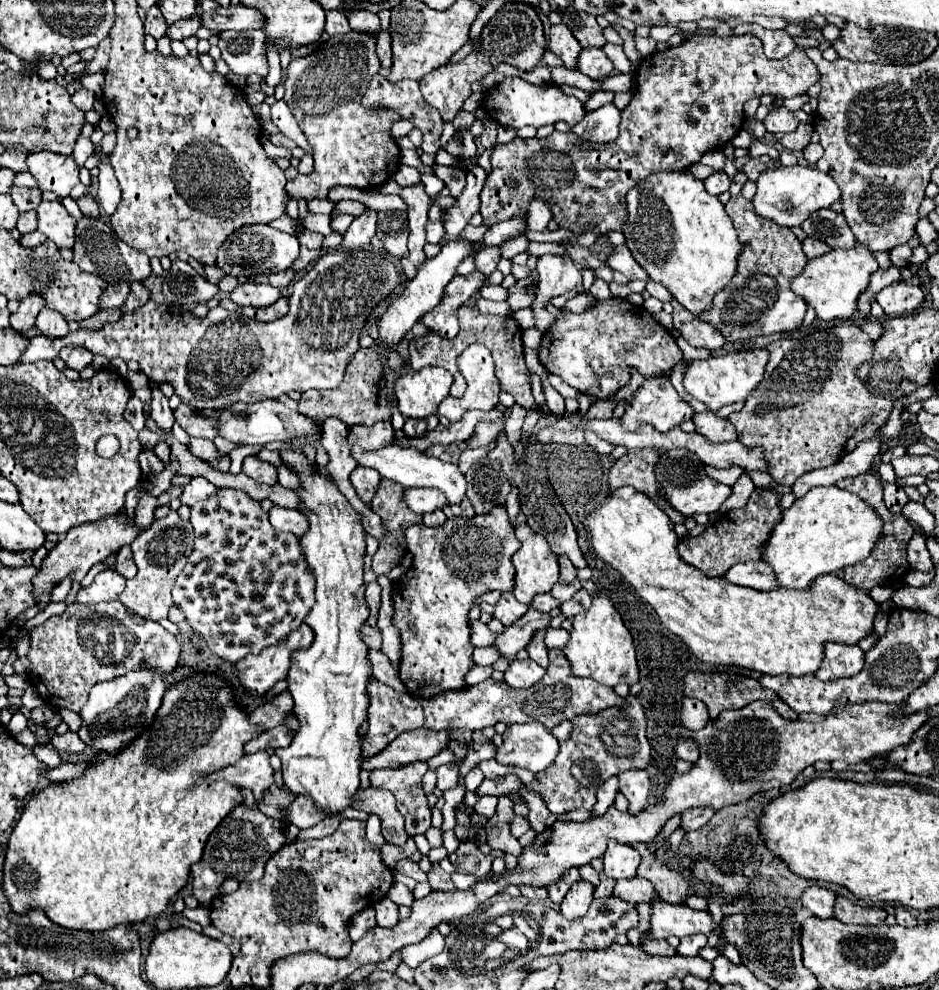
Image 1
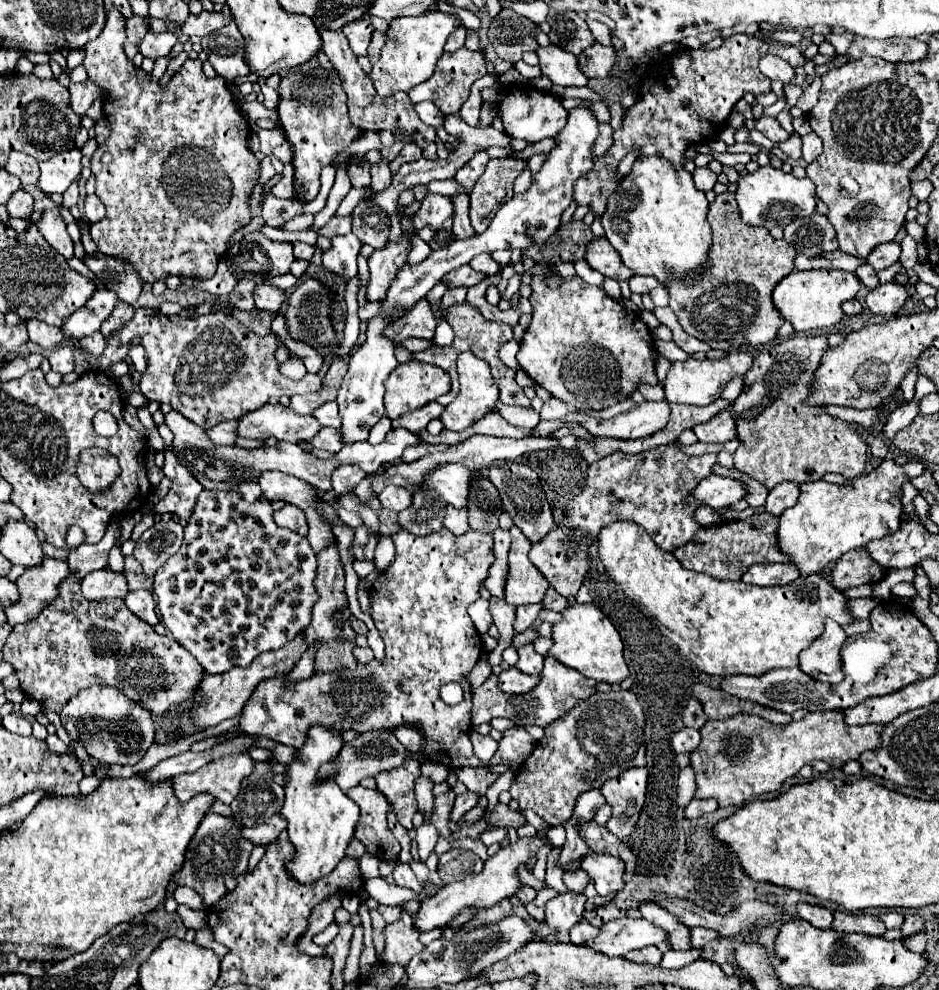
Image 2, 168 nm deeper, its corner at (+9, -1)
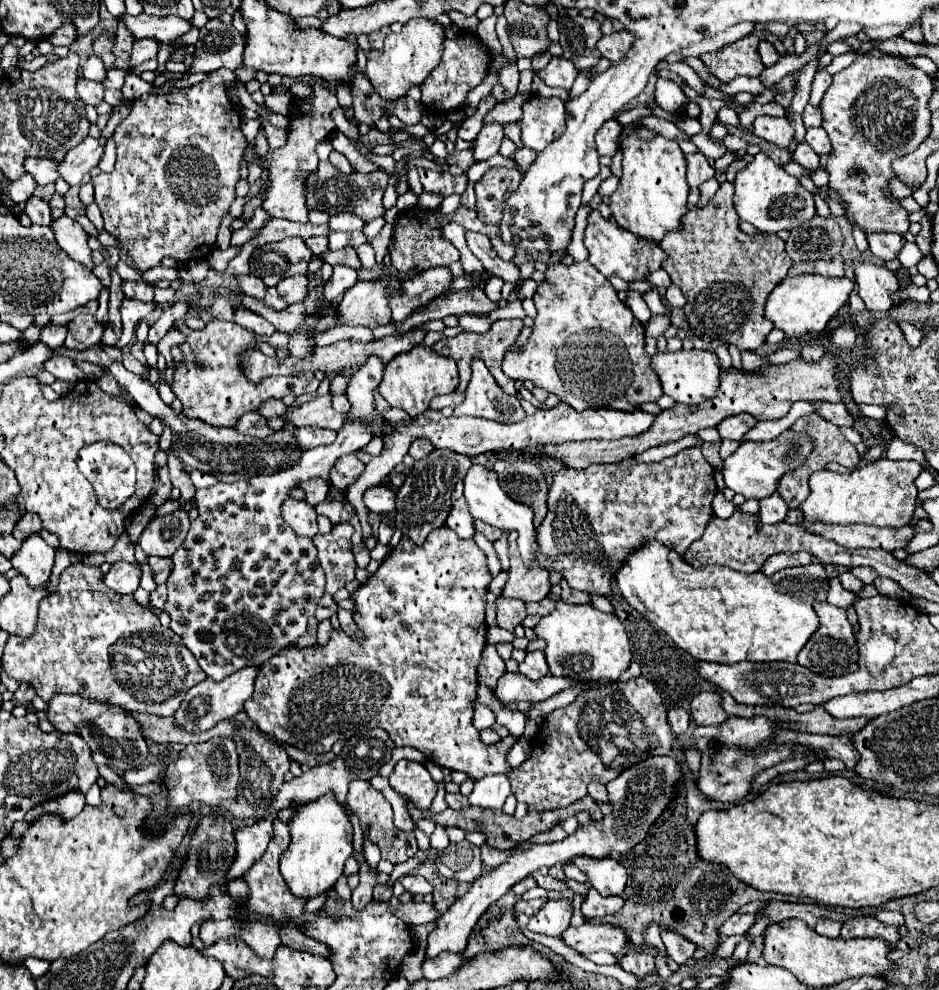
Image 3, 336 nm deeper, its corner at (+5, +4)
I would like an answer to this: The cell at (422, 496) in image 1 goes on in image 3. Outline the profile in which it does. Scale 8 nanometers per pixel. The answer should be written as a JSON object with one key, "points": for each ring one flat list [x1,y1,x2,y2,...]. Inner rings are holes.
{"points":[[373,487,373,489,367,489,365,495,363,495,363,501,365,505,369,507,369,511,373,513,389,513,389,511,395,511,395,491,393,489,387,489,387,487]]}

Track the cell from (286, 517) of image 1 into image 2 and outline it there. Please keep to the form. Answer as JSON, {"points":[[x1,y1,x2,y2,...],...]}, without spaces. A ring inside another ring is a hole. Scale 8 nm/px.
{"points":[[285,504,281,510,275,512,275,522,277,526,283,526,283,528,289,528,301,536,307,536,307,520,305,520,305,512,297,506,289,506]]}

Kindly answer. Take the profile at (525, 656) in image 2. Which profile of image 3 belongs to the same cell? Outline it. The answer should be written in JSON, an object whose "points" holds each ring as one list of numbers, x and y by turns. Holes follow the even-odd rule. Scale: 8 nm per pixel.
{"points":[[543,651,527,653,525,661,519,663,519,673,523,673,529,679,541,679,543,675,547,675,549,673,549,665,545,661,545,653]]}

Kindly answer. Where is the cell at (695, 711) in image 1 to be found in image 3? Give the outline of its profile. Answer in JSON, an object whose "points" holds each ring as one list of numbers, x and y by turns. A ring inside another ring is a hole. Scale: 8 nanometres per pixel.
{"points":[[703,691,691,701,691,717,697,725,719,725,729,715,721,709,719,695,715,691]]}

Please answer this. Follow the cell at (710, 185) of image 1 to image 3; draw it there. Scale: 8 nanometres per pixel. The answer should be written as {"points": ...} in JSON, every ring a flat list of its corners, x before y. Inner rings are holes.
{"points":[[701,153,687,155,687,181,691,189,697,189,701,183,709,181,711,177,715,177,715,169,709,165,705,155]]}

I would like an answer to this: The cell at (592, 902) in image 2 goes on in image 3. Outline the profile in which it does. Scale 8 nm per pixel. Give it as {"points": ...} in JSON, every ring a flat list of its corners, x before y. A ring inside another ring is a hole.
{"points":[[591,887,581,905,581,913,585,919,599,919,599,917,619,911,621,907,623,907,621,897,601,897,601,893,597,893,597,889]]}

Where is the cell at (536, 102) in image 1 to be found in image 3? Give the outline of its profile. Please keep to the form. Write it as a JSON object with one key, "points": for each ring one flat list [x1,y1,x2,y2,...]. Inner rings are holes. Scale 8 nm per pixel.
{"points":[[529,97,523,103,523,115,517,121,525,147,541,151,549,141,565,131,565,103,557,97]]}

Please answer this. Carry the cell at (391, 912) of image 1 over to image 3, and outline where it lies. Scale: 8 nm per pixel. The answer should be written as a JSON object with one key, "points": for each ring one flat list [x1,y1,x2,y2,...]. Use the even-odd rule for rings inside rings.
{"points":[[395,897,389,901,389,909,393,915,397,915,407,925,421,925,437,919,437,911,431,903,399,903]]}

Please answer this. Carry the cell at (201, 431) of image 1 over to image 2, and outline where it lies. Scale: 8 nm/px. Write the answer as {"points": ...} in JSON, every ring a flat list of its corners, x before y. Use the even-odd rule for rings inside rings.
{"points":[[237,420,221,422,219,426,207,430,207,434,215,444,235,444,235,440,237,440]]}

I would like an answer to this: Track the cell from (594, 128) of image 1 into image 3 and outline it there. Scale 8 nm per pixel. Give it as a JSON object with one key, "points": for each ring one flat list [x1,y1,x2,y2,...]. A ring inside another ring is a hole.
{"points":[[615,119,605,121,605,125,597,131,597,137,595,137,599,155,609,155,609,157,611,157,611,155,617,151,621,131,623,131,623,127,621,127]]}

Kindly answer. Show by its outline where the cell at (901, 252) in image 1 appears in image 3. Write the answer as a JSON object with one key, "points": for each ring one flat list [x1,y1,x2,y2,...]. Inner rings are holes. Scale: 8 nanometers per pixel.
{"points":[[873,233,873,237,867,237,869,249,875,257,879,257,883,263,891,261,899,255,901,247,905,245,905,239,899,233]]}

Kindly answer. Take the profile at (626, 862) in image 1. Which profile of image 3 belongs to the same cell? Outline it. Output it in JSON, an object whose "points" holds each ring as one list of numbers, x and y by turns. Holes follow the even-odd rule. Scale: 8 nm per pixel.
{"points":[[575,857,573,863,587,873,589,885,595,887,601,895,621,895,627,883,625,867,613,857]]}

